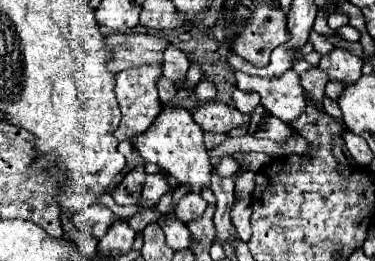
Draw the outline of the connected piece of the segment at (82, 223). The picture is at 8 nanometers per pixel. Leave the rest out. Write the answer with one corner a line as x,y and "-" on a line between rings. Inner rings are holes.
92,204
74,216
76,228
92,234
96,240
100,240
110,230
110,226
116,224
118,220
120,218
104,204

